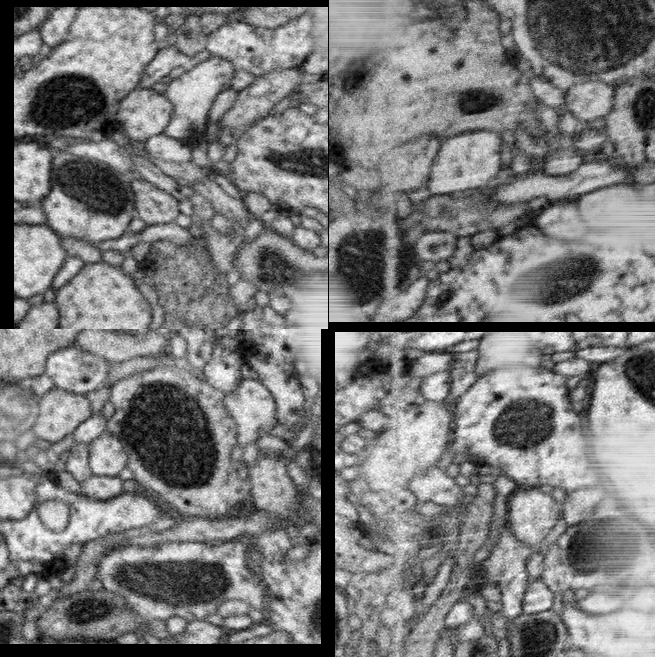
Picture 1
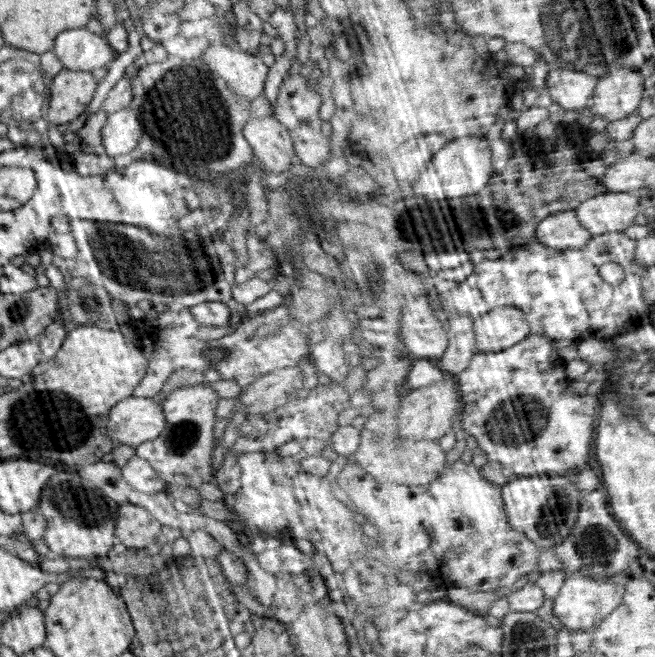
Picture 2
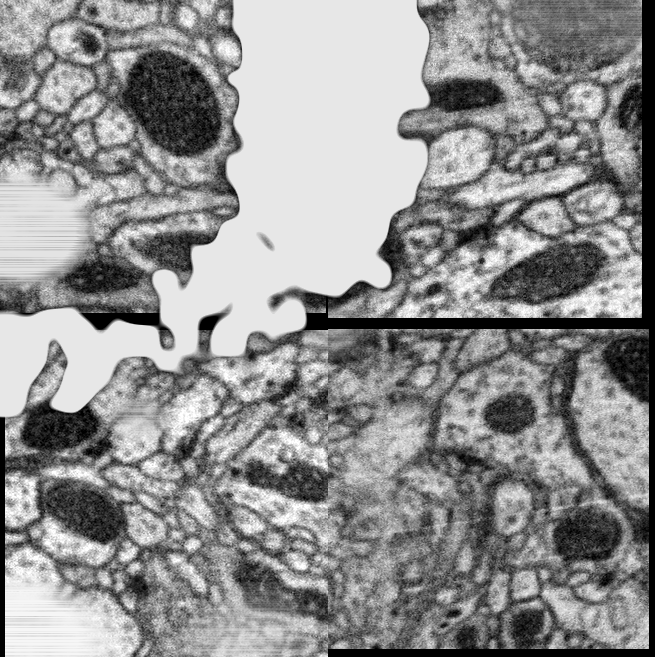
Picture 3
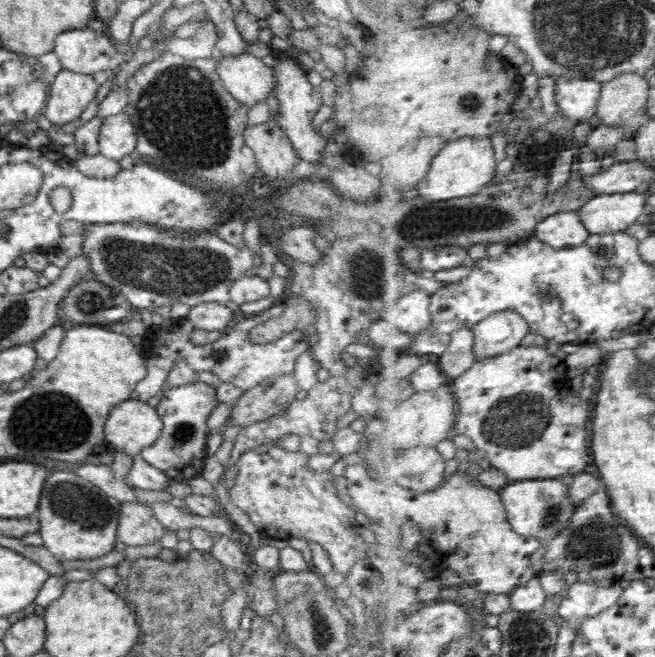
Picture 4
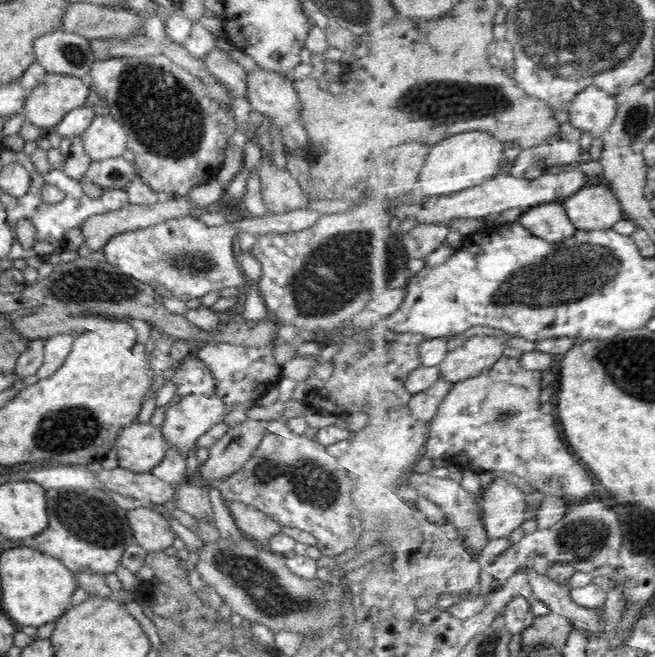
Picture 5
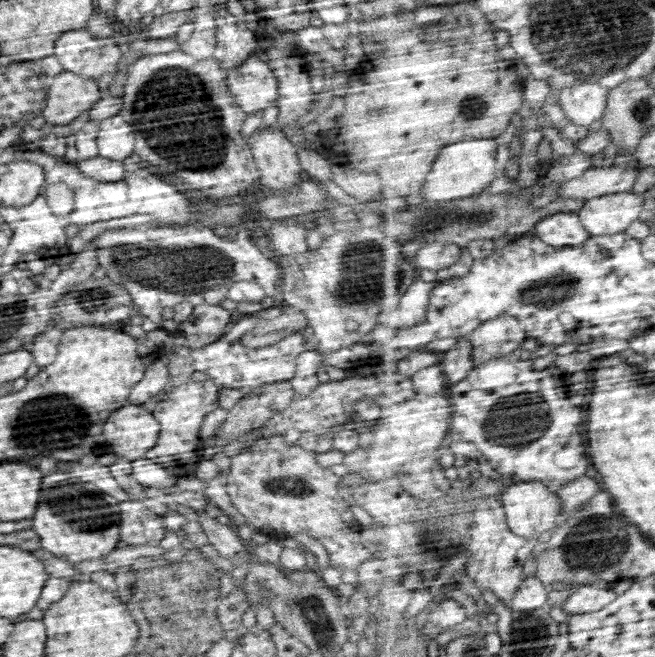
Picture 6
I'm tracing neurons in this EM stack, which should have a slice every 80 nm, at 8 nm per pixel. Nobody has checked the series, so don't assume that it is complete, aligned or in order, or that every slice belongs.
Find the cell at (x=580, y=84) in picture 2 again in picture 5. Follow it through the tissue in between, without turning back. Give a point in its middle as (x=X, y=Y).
(x=595, y=110)

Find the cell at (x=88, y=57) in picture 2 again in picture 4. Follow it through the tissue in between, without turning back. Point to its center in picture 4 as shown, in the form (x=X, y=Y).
(x=84, y=52)

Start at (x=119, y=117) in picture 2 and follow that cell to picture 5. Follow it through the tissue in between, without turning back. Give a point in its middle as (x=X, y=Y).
(x=106, y=139)

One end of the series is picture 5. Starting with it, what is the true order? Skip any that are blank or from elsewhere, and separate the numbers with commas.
5, 3, 1, 6, 4, 2

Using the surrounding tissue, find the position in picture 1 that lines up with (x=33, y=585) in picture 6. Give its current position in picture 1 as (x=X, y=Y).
(x=47, y=263)

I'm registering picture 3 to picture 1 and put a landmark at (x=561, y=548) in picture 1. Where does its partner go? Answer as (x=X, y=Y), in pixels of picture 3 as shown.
(x=548, y=536)

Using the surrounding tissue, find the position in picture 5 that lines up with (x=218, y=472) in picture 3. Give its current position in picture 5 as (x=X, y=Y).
(x=225, y=477)

